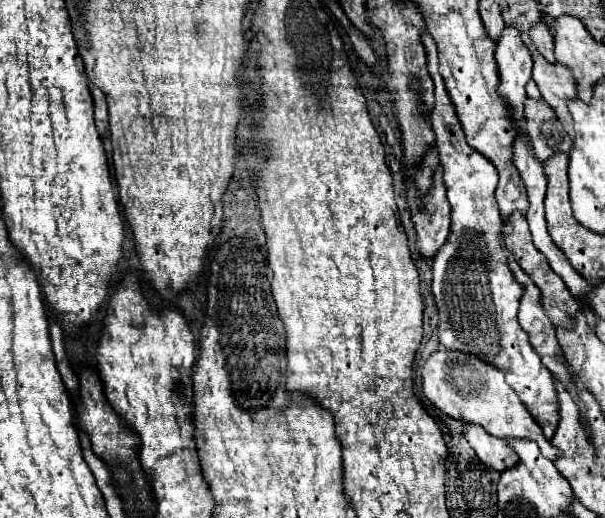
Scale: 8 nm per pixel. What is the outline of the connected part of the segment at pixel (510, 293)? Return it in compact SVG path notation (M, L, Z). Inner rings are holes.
M429 34L423 36L423 44L427 46L429 74L435 82L435 108L431 112L431 122L433 122L433 132L437 136L437 150L443 166L447 198L453 208L449 242L439 250L439 254L433 260L433 296L439 306L439 340L445 348L477 354L485 362L501 368L505 372L507 384L519 394L521 402L527 406L535 422L541 426L545 438L551 440L555 436L555 428L559 426L559 398L555 392L555 380L551 372L547 372L547 368L539 360L539 354L531 348L527 332L523 332L523 328L517 322L517 310L519 310L519 300L523 296L523 286L513 278L507 266L507 250L503 246L503 236L501 236L503 220L499 216L499 208L495 200L497 170L491 162L485 160L485 156L481 156L465 142L465 134L455 114L455 106L451 104L443 78L437 70L437 46Z

